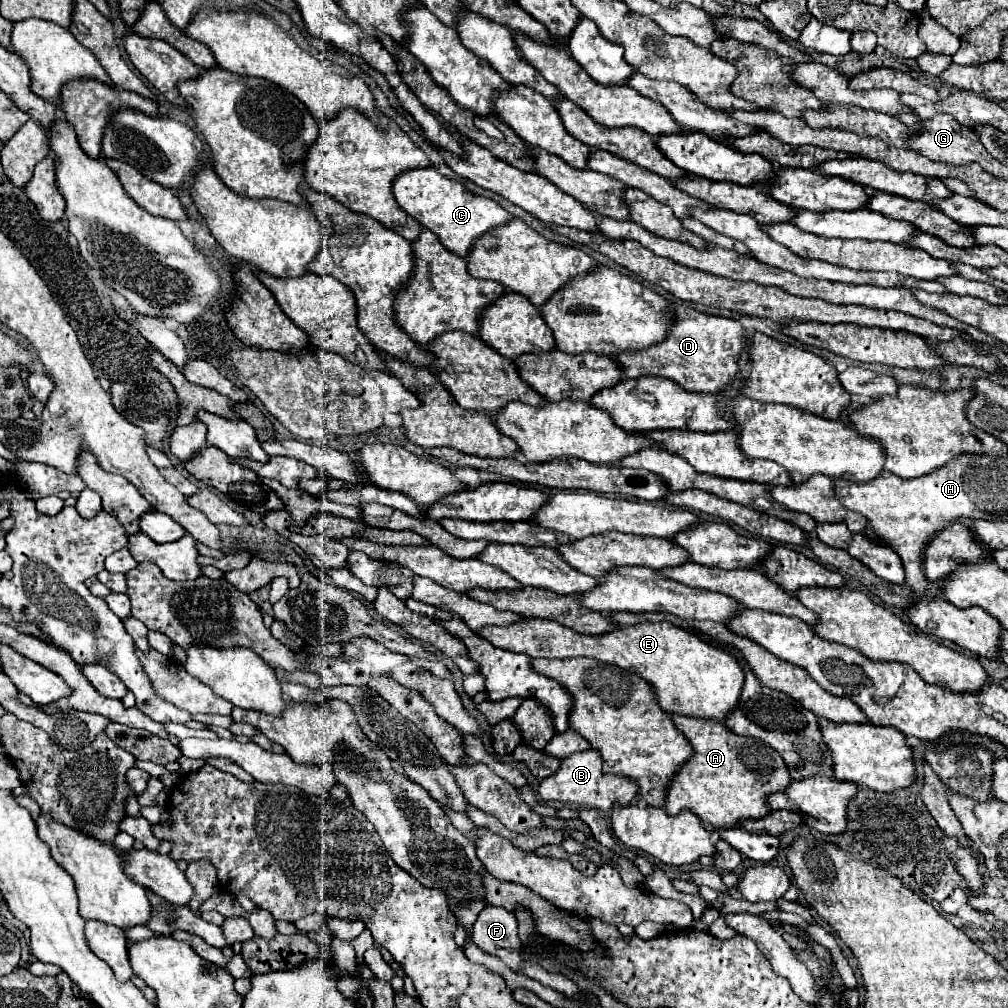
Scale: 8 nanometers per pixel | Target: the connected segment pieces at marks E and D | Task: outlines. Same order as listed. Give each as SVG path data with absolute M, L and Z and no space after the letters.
M526 619L508 627L484 627L478 635L500 649L526 653L534 659L592 657L602 663L634 671L654 687L660 707L670 715L726 721L728 713L736 709L740 689L744 687L744 671L732 653L666 621L618 627L610 633L590 637L550 619Z
M674 305L676 325L664 343L644 349L644 353L620 353L616 361L622 365L628 379L638 379L642 375L656 375L676 381L686 391L696 393L726 393L732 385L736 373L740 373L738 359L746 351L746 329L730 317L698 313L692 307Z

